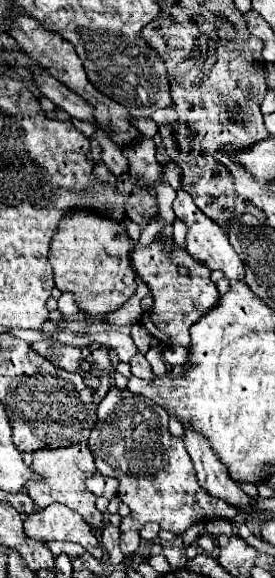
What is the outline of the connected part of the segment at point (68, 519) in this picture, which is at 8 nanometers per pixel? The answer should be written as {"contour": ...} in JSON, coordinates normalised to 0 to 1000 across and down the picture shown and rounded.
{"contour":[[[193,870],[185,877],[98,891],[91,922],[113,926],[113,933],[149,936],[265,936],[302,943],[345,967],[367,971],[375,964],[375,946],[360,943],[338,915],[302,905],[295,891],[222,870]]]}

